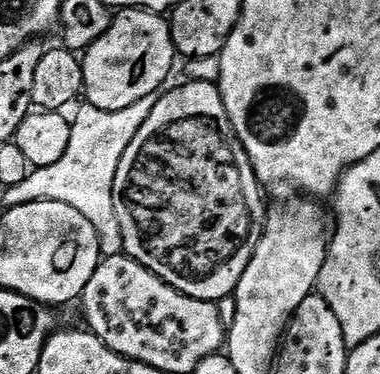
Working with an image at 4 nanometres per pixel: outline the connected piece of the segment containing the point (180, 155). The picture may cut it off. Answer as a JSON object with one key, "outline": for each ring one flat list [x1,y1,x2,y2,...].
{"outline":[[189,80,184,83,178,88,171,89,170,87,158,99,155,110,151,110,147,122,139,126,139,134,135,134,131,146,127,146,123,154,123,162,119,162,117,171,117,213,119,214,119,226,123,226,123,242,129,259,138,260,147,270,154,272,160,280,191,298,216,302,230,299,236,293,239,278,243,278,243,270,247,270,255,254,255,246,259,246,261,241,261,235,265,229,267,203,265,204,264,198,261,197,263,185,257,181,257,175,251,166,247,150,243,150,231,126,231,118,227,118,227,106,223,106,221,91,218,90,217,85,198,80]]}

